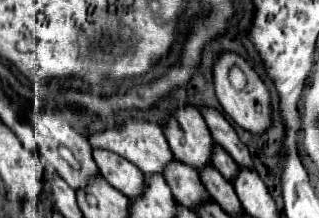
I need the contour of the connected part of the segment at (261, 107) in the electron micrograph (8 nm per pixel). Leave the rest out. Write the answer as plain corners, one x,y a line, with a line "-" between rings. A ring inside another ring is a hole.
223,53
221,59
215,63
215,91
217,91
217,99
221,103
221,107
225,109
225,113
243,129
255,133
255,135
263,135
269,127
271,127
271,119
273,119
273,107
271,107
271,93
269,87
265,85
265,81
253,71
253,67
239,57
237,53
-
231,67
239,67
245,77
247,83
243,89
235,89
229,81
229,69

